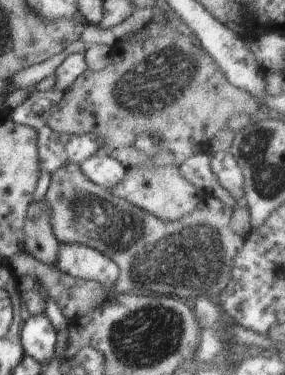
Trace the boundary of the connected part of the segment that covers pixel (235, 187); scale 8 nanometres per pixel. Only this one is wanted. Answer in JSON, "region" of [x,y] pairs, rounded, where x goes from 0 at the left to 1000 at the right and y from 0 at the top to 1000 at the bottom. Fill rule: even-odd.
{"region":[[[804,403],[747,408],[737,448],[768,493],[807,515],[821,536],[849,539],[860,531],[856,461],[835,429]]]}

